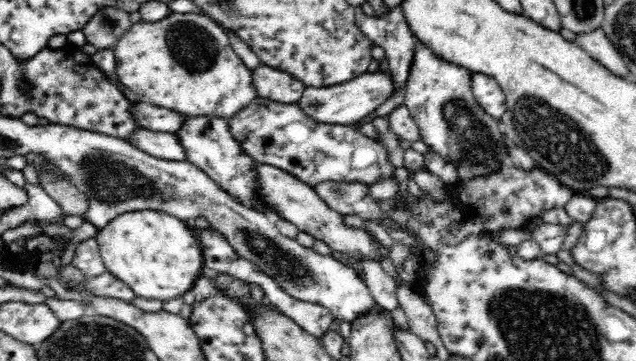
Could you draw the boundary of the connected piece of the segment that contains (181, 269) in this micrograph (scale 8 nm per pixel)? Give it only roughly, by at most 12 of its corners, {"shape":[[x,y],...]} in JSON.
{"shape":[[126,212],[98,231],[136,297],[183,295],[205,271],[190,224]]}

